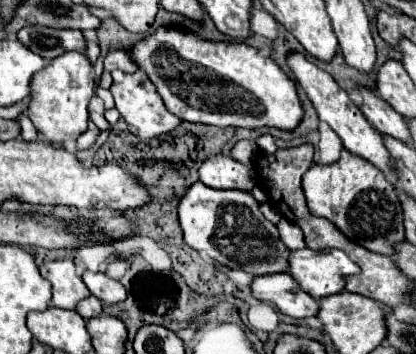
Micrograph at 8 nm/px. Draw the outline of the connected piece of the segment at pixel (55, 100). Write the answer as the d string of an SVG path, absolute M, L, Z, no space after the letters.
M66 52L50 60L50 64L34 76L32 102L26 114L32 118L38 132L52 144L62 144L66 138L78 138L88 124L88 102L94 88L94 68L86 54Z

